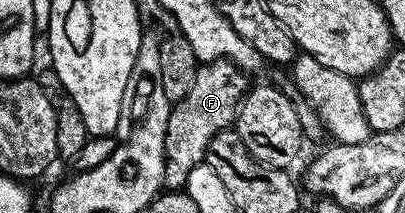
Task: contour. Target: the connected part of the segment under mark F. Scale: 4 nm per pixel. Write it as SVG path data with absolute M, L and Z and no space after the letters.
M217 59L211 63L203 63L196 73L196 82L192 84L188 97L184 97L180 102L173 104L168 117L168 129L164 133L164 157L166 164L164 165L163 184L170 189L185 188L188 181L188 173L192 173L192 169L196 169L196 165L200 165L206 158L206 150L212 141L212 137L216 137L216 133L227 130L238 118L238 107L242 104L242 97L248 90L247 72L242 71L232 61L227 59Z

